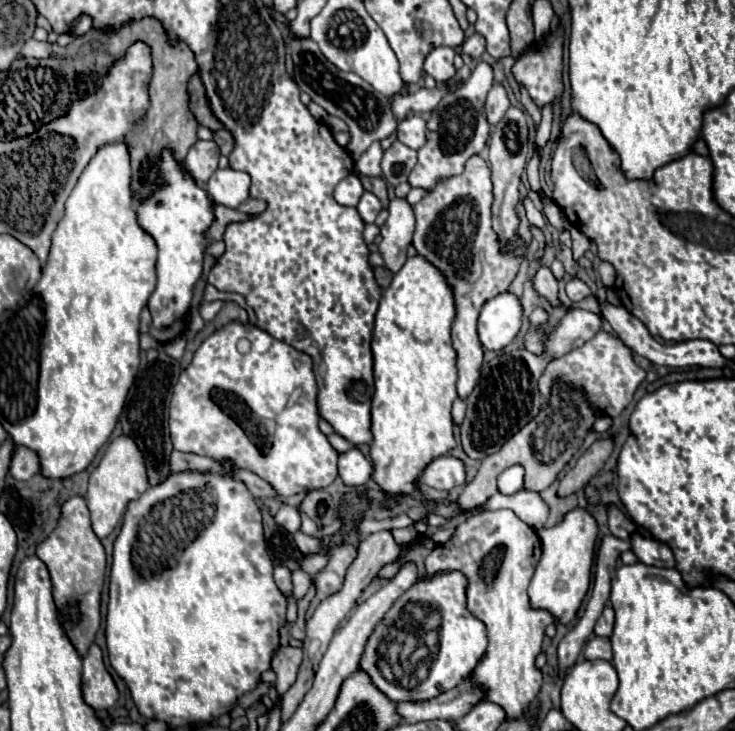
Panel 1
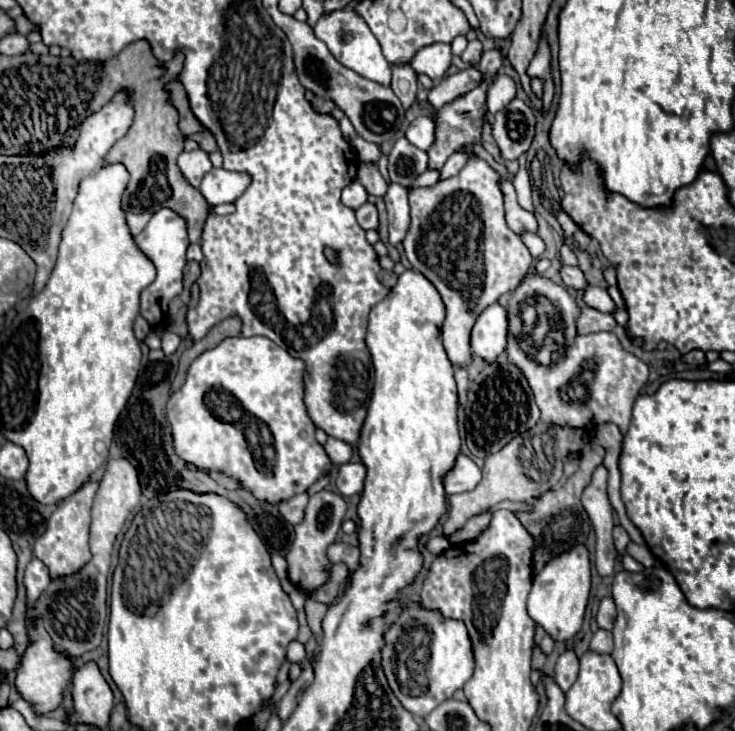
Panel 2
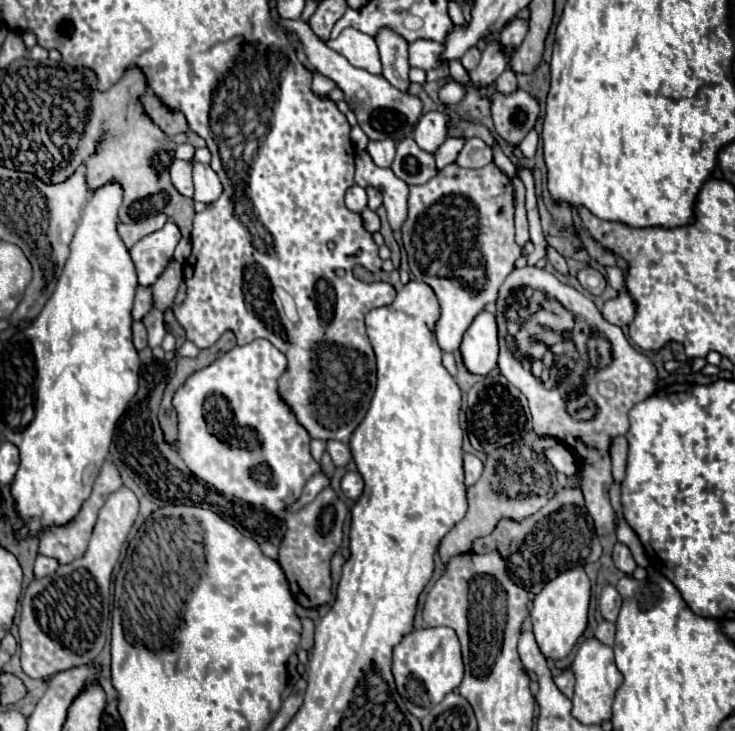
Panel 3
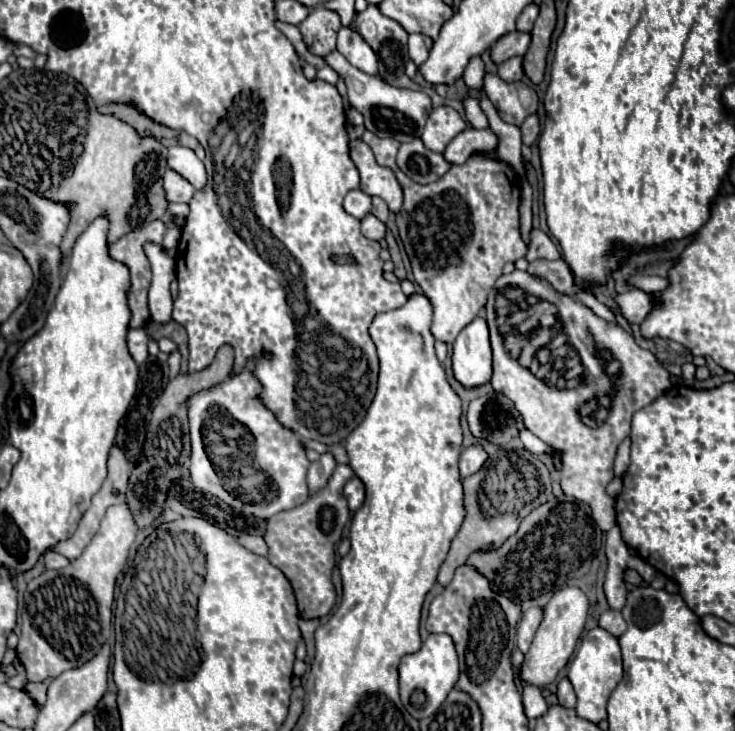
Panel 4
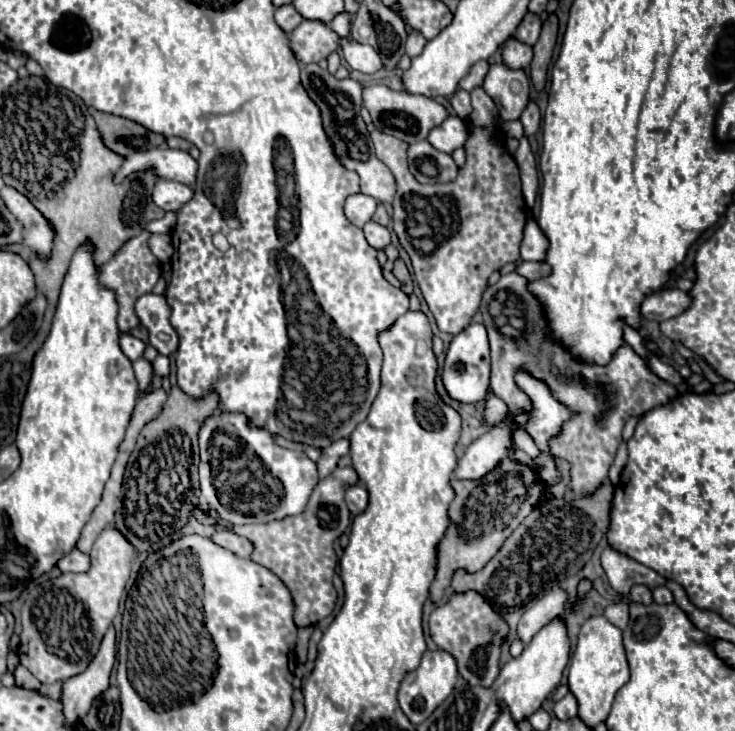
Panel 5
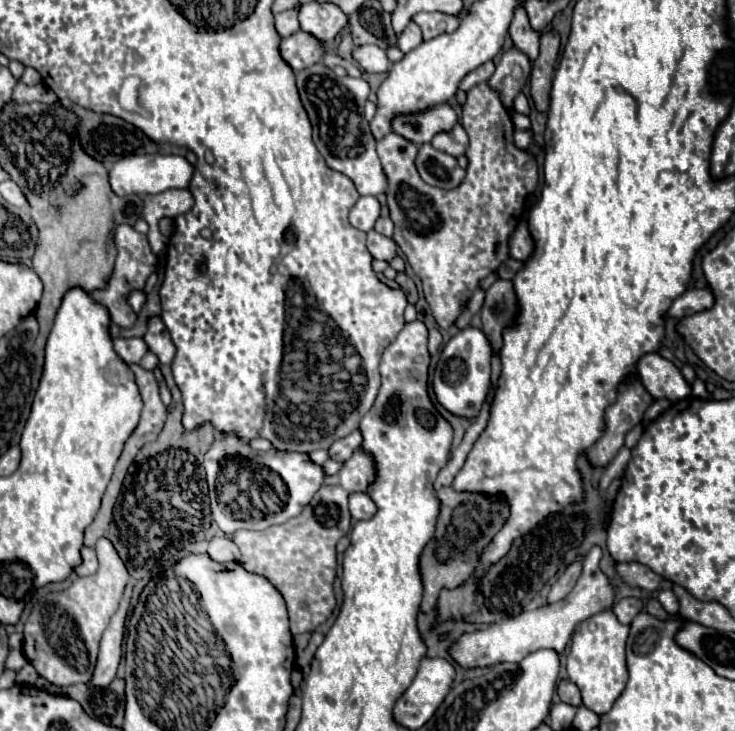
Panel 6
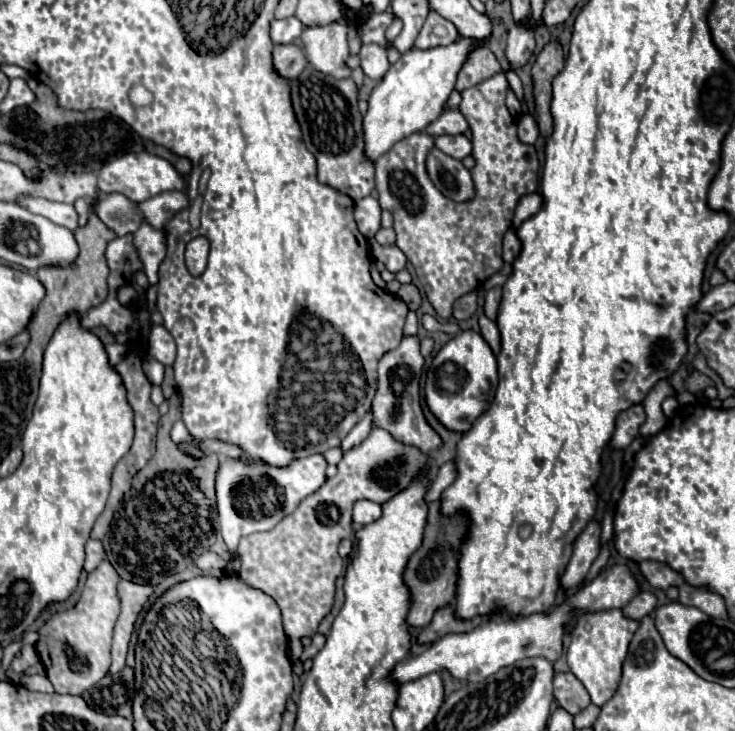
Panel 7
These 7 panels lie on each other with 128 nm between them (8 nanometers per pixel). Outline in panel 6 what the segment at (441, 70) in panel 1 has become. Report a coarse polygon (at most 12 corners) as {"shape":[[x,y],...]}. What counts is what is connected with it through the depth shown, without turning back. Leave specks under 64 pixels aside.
{"shape":[[410,22],[398,36],[398,48],[406,54],[422,42],[420,26]]}

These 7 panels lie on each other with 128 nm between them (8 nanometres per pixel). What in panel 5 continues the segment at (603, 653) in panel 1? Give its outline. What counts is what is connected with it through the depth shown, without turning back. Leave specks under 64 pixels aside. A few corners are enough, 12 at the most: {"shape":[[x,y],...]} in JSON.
{"shape":[[614,602],[604,610],[620,630],[630,620],[628,602]]}

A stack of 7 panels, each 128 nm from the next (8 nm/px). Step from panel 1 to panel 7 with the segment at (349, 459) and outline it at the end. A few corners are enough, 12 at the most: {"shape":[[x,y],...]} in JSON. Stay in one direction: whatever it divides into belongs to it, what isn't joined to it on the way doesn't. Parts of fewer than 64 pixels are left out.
{"shape":[[370,500],[354,504],[354,522],[372,524],[382,516],[382,506]]}

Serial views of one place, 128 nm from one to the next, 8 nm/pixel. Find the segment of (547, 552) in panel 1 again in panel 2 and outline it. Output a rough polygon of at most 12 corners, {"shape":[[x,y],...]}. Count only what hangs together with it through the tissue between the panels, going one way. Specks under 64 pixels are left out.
{"shape":[[586,546],[536,576],[528,614],[554,642],[582,628],[590,588]]}

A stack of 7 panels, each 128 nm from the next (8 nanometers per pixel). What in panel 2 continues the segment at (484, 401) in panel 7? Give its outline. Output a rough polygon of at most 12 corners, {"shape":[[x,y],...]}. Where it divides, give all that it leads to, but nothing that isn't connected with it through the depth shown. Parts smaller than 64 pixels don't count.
{"shape":[[488,306],[472,328],[472,354],[492,364],[506,348],[506,310]]}

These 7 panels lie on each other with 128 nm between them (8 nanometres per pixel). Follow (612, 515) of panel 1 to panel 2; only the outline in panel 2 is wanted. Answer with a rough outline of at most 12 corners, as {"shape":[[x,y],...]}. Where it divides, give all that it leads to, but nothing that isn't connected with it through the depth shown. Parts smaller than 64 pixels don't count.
{"shape":[[622,526],[614,528],[614,546],[620,556],[630,542]]}

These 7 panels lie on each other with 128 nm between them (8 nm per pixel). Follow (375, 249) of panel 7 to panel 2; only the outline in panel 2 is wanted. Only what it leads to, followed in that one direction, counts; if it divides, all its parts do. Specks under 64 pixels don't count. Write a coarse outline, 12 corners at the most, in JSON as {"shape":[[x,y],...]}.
{"shape":[[366,202],[356,210],[364,230],[378,228],[376,206]]}

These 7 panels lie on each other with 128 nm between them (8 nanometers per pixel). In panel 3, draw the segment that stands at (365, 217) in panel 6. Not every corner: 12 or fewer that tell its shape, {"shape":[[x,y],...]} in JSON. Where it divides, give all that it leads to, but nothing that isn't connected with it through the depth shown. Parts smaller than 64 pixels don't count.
{"shape":[[352,186],[346,208],[360,214],[368,206],[366,190]]}

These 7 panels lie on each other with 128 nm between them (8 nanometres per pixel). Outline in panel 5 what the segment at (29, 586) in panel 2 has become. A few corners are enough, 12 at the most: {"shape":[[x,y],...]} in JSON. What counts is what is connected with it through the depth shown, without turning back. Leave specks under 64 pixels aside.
{"shape":[[72,550],[58,568],[74,574],[90,570],[90,556]]}

